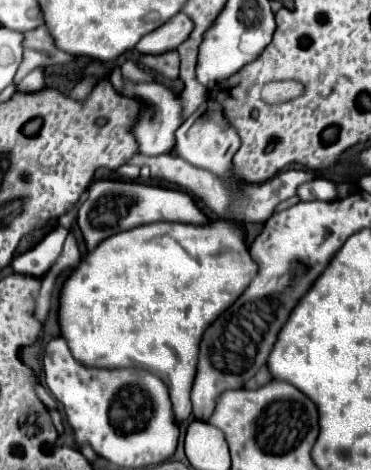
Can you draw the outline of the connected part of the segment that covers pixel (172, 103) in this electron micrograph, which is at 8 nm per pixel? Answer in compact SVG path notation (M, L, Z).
M124 78L124 88L120 92L122 96L128 98L138 98L142 100L138 118L134 120L132 134L138 142L140 154L146 156L160 156L160 154L170 154L176 146L176 136L174 132L184 124L184 114L182 114L182 100L178 94L174 94L168 86L152 80L152 82L134 82Z

